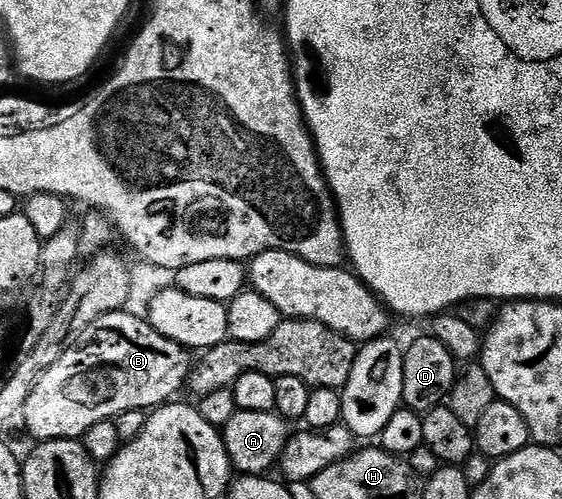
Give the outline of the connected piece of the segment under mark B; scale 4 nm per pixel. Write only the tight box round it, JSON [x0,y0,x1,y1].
[23,312,191,442]

